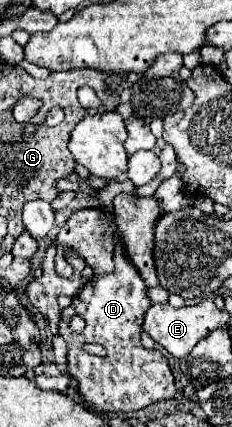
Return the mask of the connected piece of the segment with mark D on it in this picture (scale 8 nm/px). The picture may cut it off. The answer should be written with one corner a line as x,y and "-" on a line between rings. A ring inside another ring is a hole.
81,209
75,211
67,223
59,229
57,237
55,237
55,245
57,245
57,257
55,257
55,269
61,277
71,277
73,267
65,261
65,247
73,247
79,257
85,259
85,263
89,267
93,267
93,277
83,285
83,289
73,297
71,305
67,309
63,309
61,315
61,325
59,325
59,333
65,339
69,353
67,353
67,371
75,377
75,381
79,383
79,393
81,399
85,401
87,407
95,409
95,411
137,411
143,409
151,403
157,403
161,399
171,399
175,395
175,381
173,381
173,373
169,369
167,357
159,351
147,351
141,345
141,325
143,325
143,315
145,311
151,307
151,299
147,297
147,285
141,279
139,271
135,269
135,265
127,259
125,255
125,245
119,237
115,237
117,227
115,227
115,215
107,213
105,209
-
79,315
85,319
85,329
83,333
71,333
69,329
69,321
-
87,343
99,343
107,349
105,357
97,357
97,355
89,355
83,347

